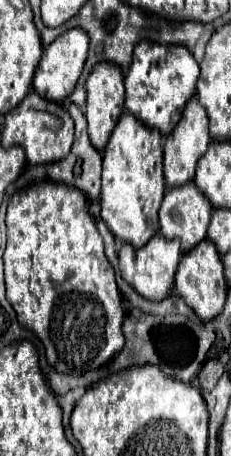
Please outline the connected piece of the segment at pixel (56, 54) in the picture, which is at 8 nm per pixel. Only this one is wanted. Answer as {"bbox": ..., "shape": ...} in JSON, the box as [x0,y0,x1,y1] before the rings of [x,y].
{"bbox":[33,27,89,103],"shape":[[[75,27],[75,29],[67,29],[63,35],[59,35],[49,47],[43,49],[43,57],[37,65],[35,77],[33,77],[33,89],[49,101],[57,101],[61,103],[77,85],[77,79],[81,77],[85,59],[87,59],[87,51],[89,51],[89,37],[83,29]]]}

